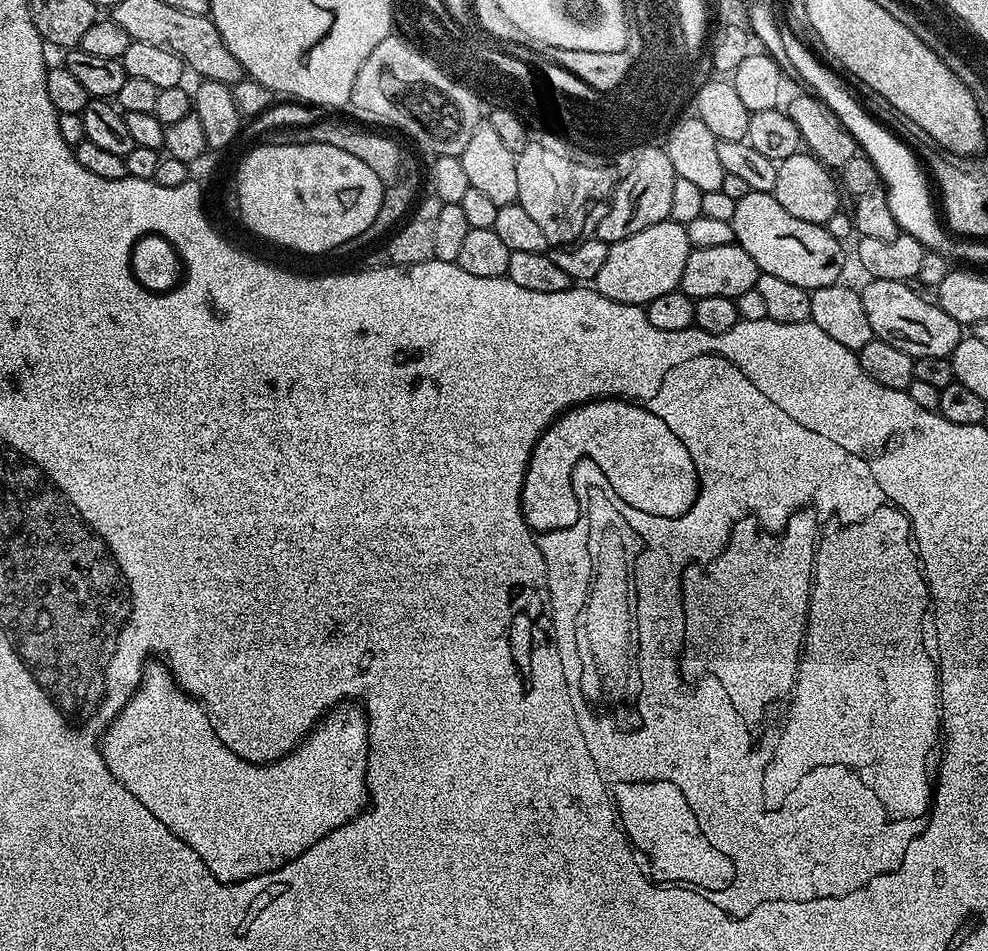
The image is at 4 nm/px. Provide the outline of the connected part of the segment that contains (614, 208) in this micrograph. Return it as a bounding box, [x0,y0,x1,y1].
[595,147,677,244]

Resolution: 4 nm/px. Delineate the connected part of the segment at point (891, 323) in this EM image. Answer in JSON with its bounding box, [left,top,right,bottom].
[859,279,962,357]

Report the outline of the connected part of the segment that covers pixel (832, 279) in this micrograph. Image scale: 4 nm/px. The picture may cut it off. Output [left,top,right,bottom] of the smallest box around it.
[731,192,845,290]

